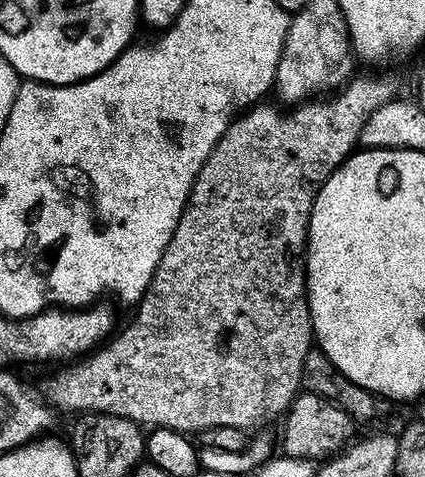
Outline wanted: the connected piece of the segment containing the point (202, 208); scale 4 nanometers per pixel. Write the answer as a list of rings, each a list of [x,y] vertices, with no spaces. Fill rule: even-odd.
[[[371,73],[368,77],[352,76],[342,89],[332,92],[326,99],[312,99],[287,108],[278,104],[275,106],[256,103],[240,112],[219,137],[213,151],[208,154],[206,163],[195,176],[195,188],[191,190],[191,197],[183,209],[183,218],[173,231],[173,239],[169,239],[169,247],[165,247],[161,255],[161,263],[157,263],[157,271],[151,276],[149,287],[137,302],[139,314],[123,330],[120,328],[102,347],[96,348],[74,363],[64,364],[67,365],[64,369],[49,374],[43,381],[43,389],[41,388],[43,400],[60,414],[108,413],[134,421],[140,427],[172,429],[188,435],[200,435],[213,427],[235,427],[251,431],[254,425],[263,425],[270,417],[278,418],[286,414],[287,408],[295,400],[303,384],[305,355],[313,348],[315,336],[311,308],[307,302],[306,258],[307,232],[315,196],[338,165],[356,152],[361,127],[365,127],[365,119],[369,119],[369,115],[373,115],[377,107],[385,107],[385,103],[396,100],[396,97],[395,81],[389,74]]]

